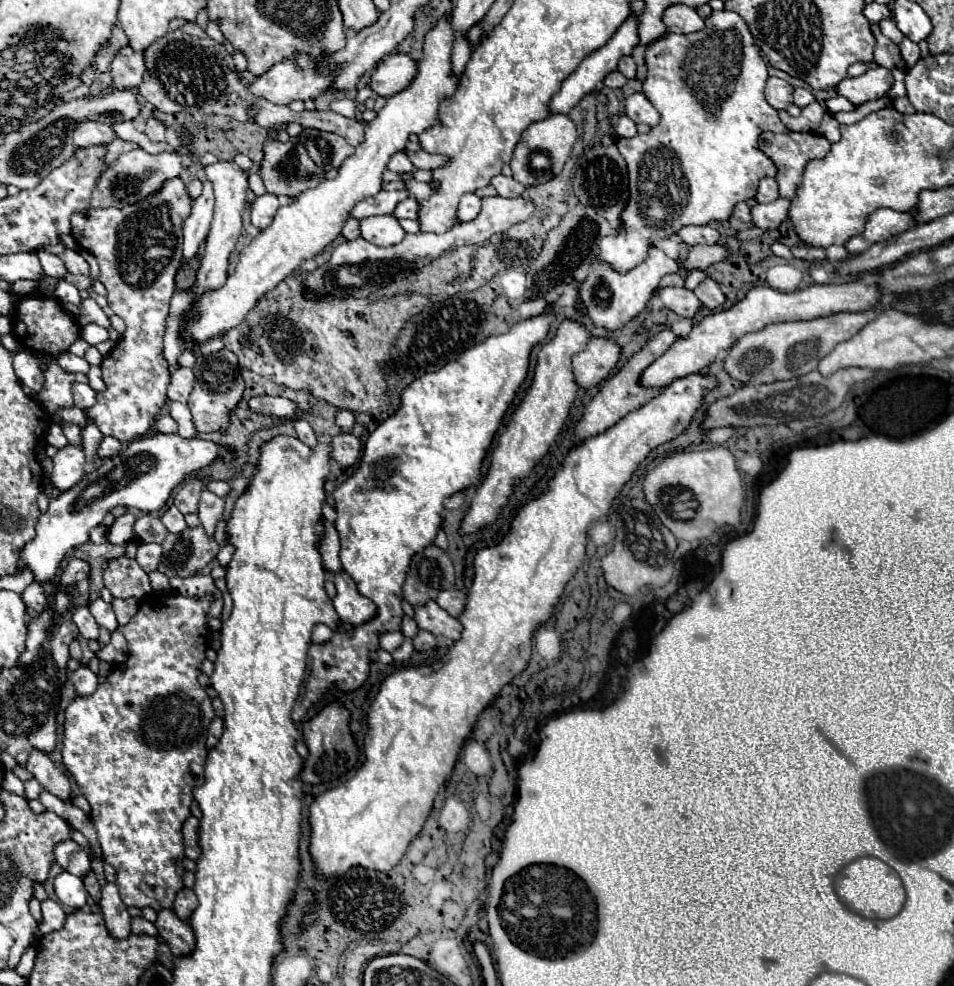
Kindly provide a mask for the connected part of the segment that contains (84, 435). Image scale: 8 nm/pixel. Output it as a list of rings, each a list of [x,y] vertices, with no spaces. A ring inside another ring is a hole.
[[[87,424],[81,428],[81,440],[83,440],[83,452],[85,452],[85,460],[93,462],[97,456],[97,446],[101,442],[103,434],[97,430],[97,426]]]

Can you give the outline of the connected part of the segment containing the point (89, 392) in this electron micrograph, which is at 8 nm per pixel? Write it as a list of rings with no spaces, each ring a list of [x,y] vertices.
[[[73,384],[72,394],[77,408],[88,409],[96,402],[96,392],[88,384]]]

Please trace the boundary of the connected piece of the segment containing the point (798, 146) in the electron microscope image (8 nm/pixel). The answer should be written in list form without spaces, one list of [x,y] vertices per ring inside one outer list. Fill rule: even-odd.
[[[763,132],[759,138],[759,148],[763,154],[767,154],[773,164],[777,166],[777,184],[779,184],[779,194],[783,198],[793,198],[795,190],[801,184],[801,174],[803,168],[809,160],[815,158],[825,158],[825,154],[831,150],[831,142],[827,142],[825,136],[821,134],[811,134],[811,132],[785,132],[785,134],[773,134],[773,132]]]

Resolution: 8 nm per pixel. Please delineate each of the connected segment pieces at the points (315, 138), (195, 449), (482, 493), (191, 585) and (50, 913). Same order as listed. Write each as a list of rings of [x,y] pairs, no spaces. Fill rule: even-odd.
[[[303,130],[297,138],[291,138],[289,142],[265,142],[263,144],[263,160],[259,166],[259,176],[267,188],[269,194],[283,194],[289,198],[295,198],[297,194],[317,186],[325,180],[325,172],[331,168],[339,168],[347,156],[353,154],[353,146],[349,146],[341,136],[321,130]],[[297,158],[297,168],[287,170],[287,160]]]
[[[153,434],[135,438],[117,456],[105,458],[101,466],[85,474],[85,478],[81,478],[73,490],[65,490],[49,502],[49,510],[41,514],[37,522],[37,536],[21,550],[19,568],[31,568],[35,580],[39,582],[53,580],[65,554],[71,548],[89,542],[89,530],[99,526],[111,508],[125,506],[137,508],[141,512],[157,512],[165,506],[171,490],[181,484],[185,476],[211,466],[217,456],[223,456],[225,460],[233,458],[227,448],[199,438],[185,440],[179,434]]]
[[[567,318],[557,326],[555,336],[549,342],[541,344],[541,348],[537,352],[537,366],[535,366],[531,386],[527,388],[521,404],[515,408],[513,416],[509,418],[505,432],[497,440],[497,448],[493,450],[491,460],[489,460],[487,476],[477,486],[471,508],[467,510],[467,516],[463,520],[463,528],[461,528],[463,534],[475,532],[485,524],[495,522],[501,506],[509,500],[509,496],[513,492],[515,480],[525,478],[531,472],[531,468],[537,464],[537,460],[549,450],[549,446],[559,436],[563,422],[569,414],[571,402],[575,400],[575,394],[579,390],[579,386],[575,382],[571,358],[575,354],[579,354],[587,346],[589,340],[591,340],[589,330],[581,322]]]
[[[189,576],[189,578],[173,578],[171,588],[187,598],[203,598],[205,594],[213,593],[216,596],[216,611],[214,618],[219,618],[223,609],[223,598],[219,589],[213,584],[211,576]]]
[[[43,900],[41,902],[41,912],[43,912],[43,922],[39,924],[39,932],[37,932],[37,938],[53,932],[53,930],[59,930],[65,922],[65,912],[63,908],[53,902],[53,900]]]

